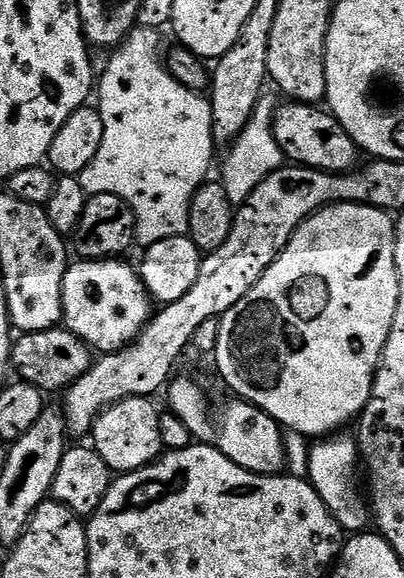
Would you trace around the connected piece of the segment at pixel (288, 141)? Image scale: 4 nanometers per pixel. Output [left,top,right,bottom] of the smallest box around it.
[274,100,359,174]

